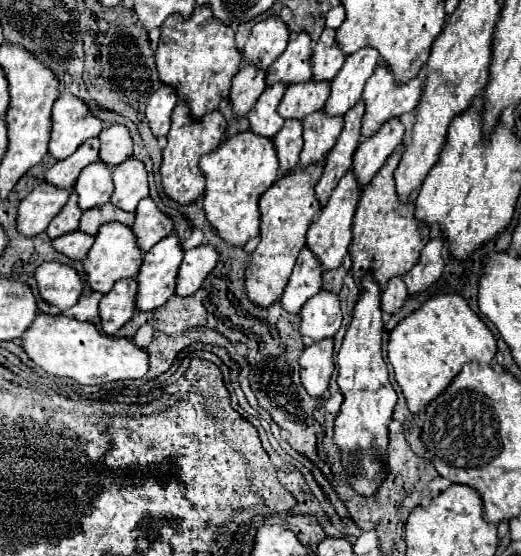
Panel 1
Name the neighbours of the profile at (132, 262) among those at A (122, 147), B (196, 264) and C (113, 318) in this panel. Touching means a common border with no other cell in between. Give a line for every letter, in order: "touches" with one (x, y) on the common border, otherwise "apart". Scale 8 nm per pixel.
A: apart
B: apart
C: touches (117, 281)

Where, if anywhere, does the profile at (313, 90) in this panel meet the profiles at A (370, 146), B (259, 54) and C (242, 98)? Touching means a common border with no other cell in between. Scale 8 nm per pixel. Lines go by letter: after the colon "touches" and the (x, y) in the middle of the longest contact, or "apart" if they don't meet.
A: apart
B: apart
C: apart

